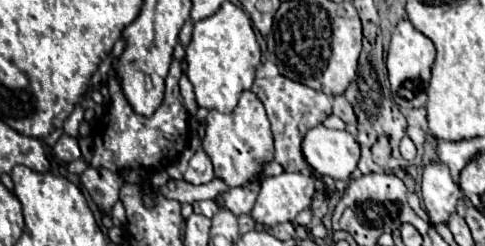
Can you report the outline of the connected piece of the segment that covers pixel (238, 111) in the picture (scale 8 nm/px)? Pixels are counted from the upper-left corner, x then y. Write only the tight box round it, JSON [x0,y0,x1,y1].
[203,91,273,187]

